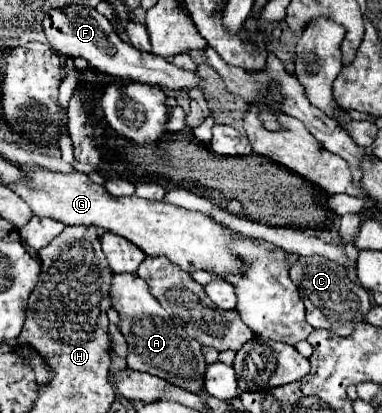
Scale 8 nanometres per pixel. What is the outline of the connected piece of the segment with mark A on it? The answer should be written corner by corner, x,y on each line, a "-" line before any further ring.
113,273
111,281
111,307
119,313
119,331
127,341
127,367
135,371
145,371
149,375
161,377
167,383
187,389
191,393
201,393
201,379
205,377
205,359
201,345
191,339
181,325
177,325
167,311
153,299
147,283
135,273

